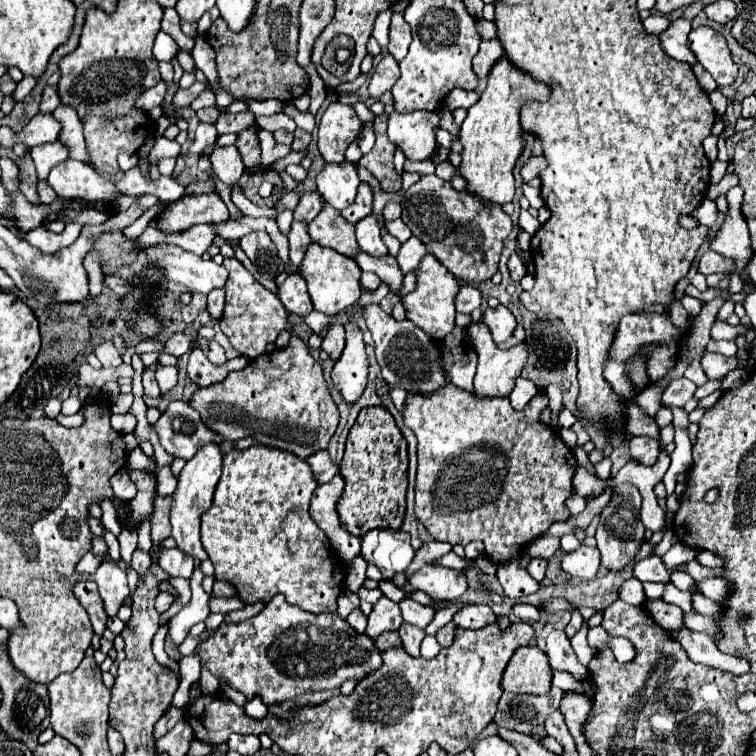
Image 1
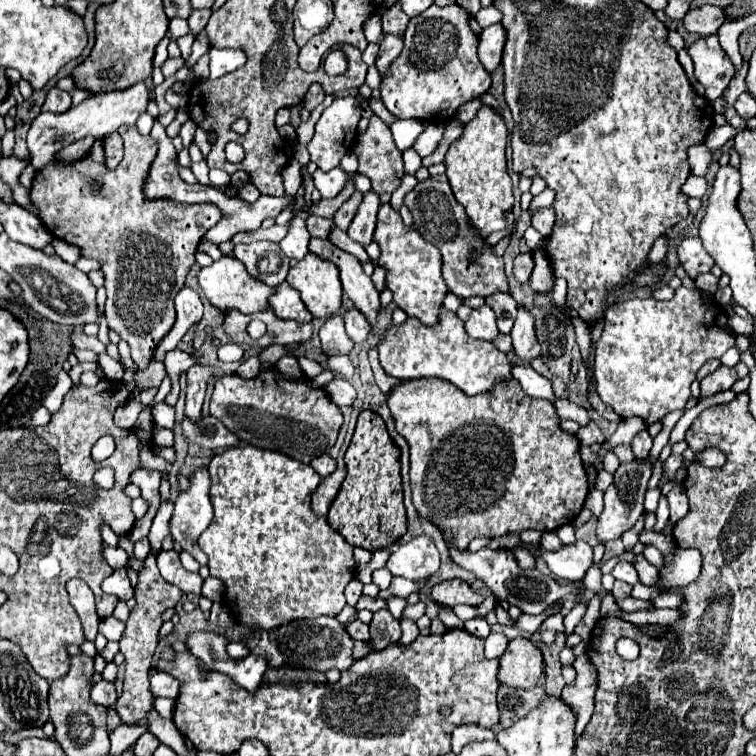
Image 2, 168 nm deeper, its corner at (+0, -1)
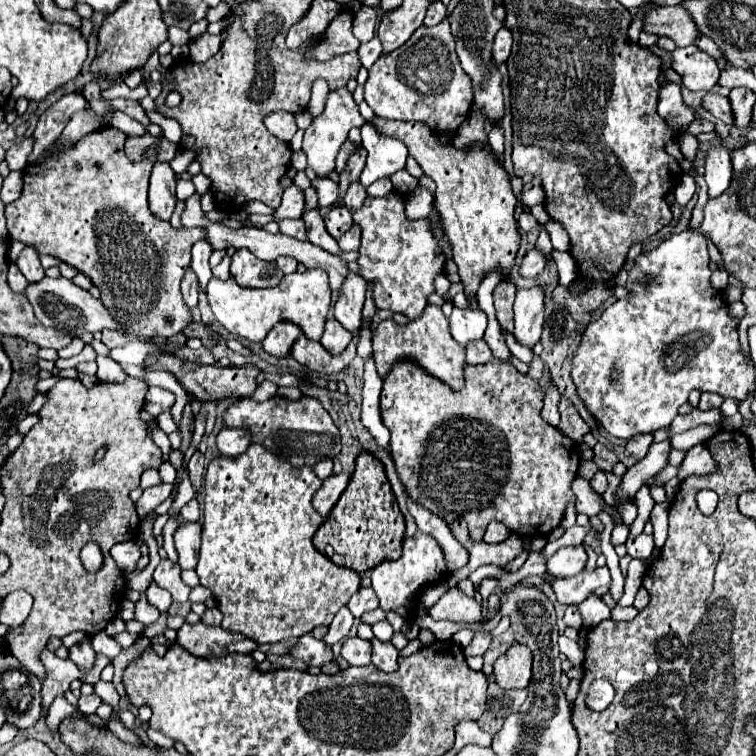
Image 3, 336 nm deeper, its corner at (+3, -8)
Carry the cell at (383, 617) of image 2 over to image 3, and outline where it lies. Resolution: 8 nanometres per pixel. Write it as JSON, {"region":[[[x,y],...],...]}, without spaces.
{"region":[[[372,639],[372,663],[384,673],[394,673],[398,669],[398,651],[392,643],[382,643]]]}

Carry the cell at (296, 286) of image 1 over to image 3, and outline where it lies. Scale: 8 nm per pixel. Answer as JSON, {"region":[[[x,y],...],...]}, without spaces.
{"region":[[[282,321],[266,335],[266,339],[262,341],[262,347],[266,353],[274,357],[288,357],[298,337],[300,337],[300,327],[296,327],[294,323]]]}

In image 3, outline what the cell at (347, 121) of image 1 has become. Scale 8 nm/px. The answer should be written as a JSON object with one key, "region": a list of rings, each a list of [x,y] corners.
{"region":[[[346,87],[330,91],[322,115],[318,115],[304,133],[302,149],[308,155],[308,167],[312,167],[318,177],[326,177],[330,171],[334,171],[334,159],[338,155],[340,145],[348,139],[348,131],[352,127],[362,127],[364,123],[366,123],[366,119],[360,115],[358,103],[354,101],[352,93]]]}

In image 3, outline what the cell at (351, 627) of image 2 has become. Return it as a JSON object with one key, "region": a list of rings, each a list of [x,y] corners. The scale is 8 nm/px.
{"region":[[[348,637],[342,643],[340,657],[352,667],[362,667],[370,665],[370,653],[370,641],[364,641],[360,637]]]}

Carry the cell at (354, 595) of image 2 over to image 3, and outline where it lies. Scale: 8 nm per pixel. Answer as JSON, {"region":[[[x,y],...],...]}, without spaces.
{"region":[[[342,607],[342,609],[336,613],[334,621],[330,623],[328,633],[324,635],[324,643],[326,643],[328,647],[334,647],[338,641],[344,641],[344,639],[348,637],[348,631],[350,631],[352,623],[354,623],[352,613],[348,611],[348,607]]]}

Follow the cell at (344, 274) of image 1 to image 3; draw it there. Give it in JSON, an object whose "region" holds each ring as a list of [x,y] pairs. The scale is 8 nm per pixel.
{"region":[[[308,269],[304,273],[296,271],[284,275],[280,284],[272,289],[246,289],[240,287],[232,277],[228,281],[212,277],[206,295],[220,325],[224,325],[234,335],[256,343],[264,341],[270,329],[280,321],[296,323],[302,329],[304,337],[308,337],[310,341],[320,341],[330,309],[328,275],[322,269]]]}

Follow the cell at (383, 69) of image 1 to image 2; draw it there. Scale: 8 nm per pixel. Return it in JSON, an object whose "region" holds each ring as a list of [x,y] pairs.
{"region":[[[383,36],[381,40],[381,48],[379,48],[379,56],[377,56],[377,70],[381,76],[387,76],[387,70],[391,68],[391,62],[395,62],[395,58],[399,58],[403,48],[403,40],[397,36]]]}

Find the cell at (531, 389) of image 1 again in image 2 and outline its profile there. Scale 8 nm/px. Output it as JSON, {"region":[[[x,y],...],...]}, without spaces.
{"region":[[[441,308],[439,324],[429,328],[423,326],[417,318],[407,318],[401,326],[391,326],[389,332],[379,342],[379,360],[387,374],[405,380],[405,378],[441,378],[455,384],[469,396],[491,392],[495,384],[511,380],[511,366],[501,350],[491,342],[471,338],[465,332],[463,320],[445,308]]]}

